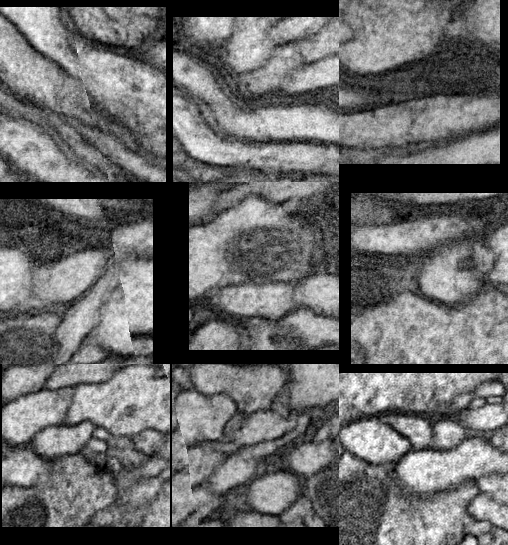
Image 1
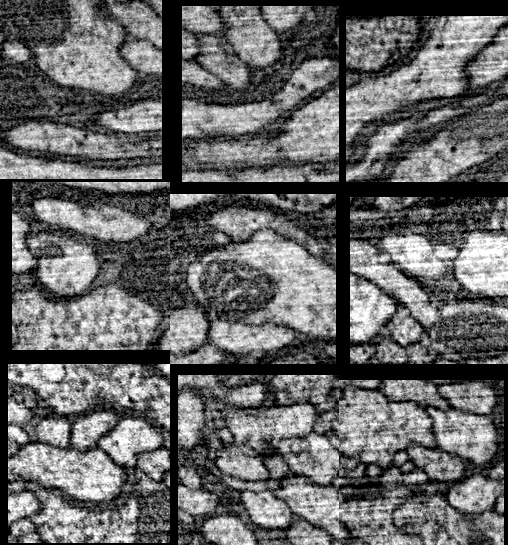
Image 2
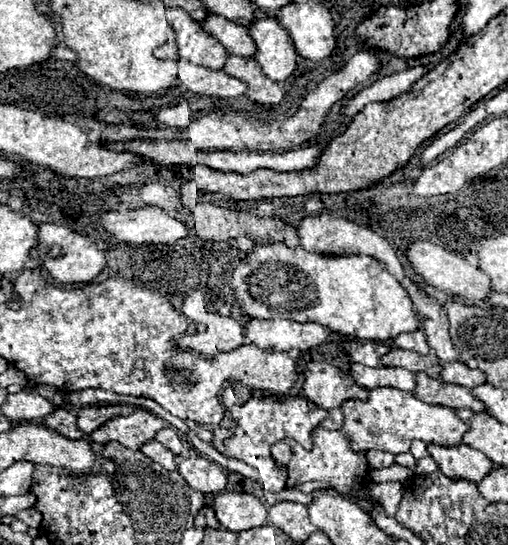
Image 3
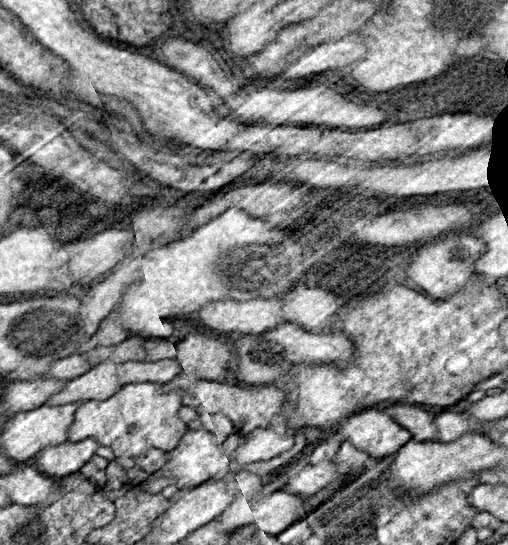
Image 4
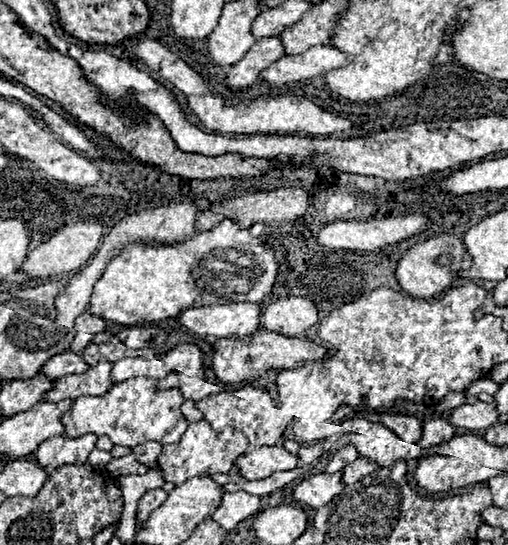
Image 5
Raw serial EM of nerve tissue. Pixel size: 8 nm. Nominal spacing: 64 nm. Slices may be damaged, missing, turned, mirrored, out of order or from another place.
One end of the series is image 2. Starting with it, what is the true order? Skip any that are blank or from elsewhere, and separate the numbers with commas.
2, 4, 1, 5, 3

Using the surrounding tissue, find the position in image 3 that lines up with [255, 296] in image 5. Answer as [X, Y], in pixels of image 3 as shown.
[244, 311]

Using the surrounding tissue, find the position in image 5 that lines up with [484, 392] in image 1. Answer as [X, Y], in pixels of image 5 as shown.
[476, 390]

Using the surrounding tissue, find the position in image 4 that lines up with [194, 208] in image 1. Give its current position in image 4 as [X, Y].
[174, 223]

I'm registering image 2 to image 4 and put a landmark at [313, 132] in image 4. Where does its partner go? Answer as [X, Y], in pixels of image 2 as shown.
[202, 148]

